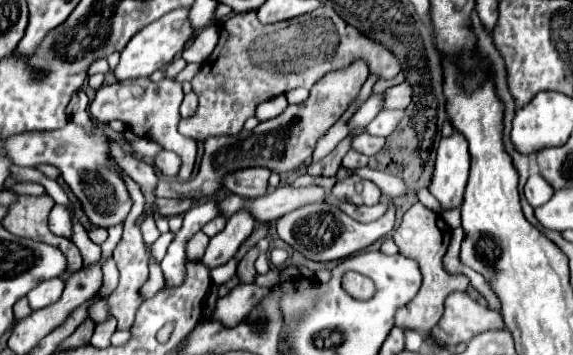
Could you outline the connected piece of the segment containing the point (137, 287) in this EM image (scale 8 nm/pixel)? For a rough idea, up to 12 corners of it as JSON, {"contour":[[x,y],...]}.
{"contour":[[121,173],[133,199],[113,259],[119,285],[105,299],[117,329],[133,325],[149,277],[147,251],[135,219],[145,195]]}

